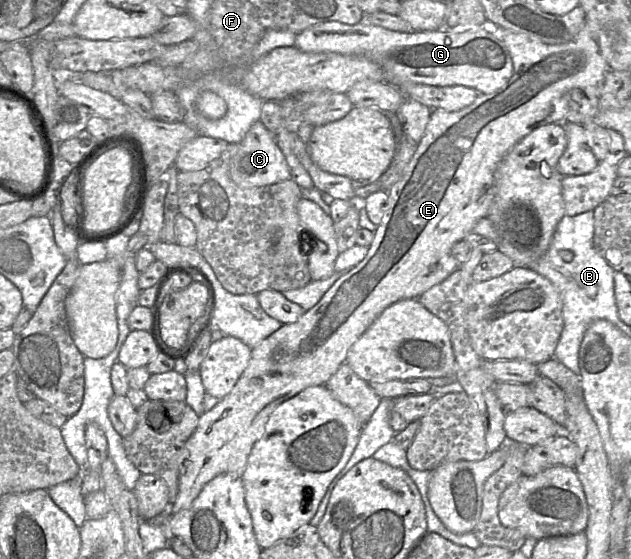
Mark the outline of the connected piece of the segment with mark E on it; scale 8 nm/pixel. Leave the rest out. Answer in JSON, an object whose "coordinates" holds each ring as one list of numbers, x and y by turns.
{"coordinates":[[586,22,580,33,570,42,564,44,549,45,531,39,524,34,512,32,502,27,493,26,493,34,504,43,509,51,513,62,513,75,509,82,490,94,479,94,477,99,469,106,455,112,443,109,432,109,430,120,425,132,410,162,404,169,403,175,388,190,388,209,385,211,377,230,374,233,373,241,364,259,357,265,344,273,322,296,320,301,311,309,306,311,296,322,283,324,277,331,261,341,251,351,248,366,240,376,233,389,209,411,199,417,198,425,187,440,180,456,179,465,179,487,178,495,173,506,173,513,188,509,197,498,203,487,216,476,222,474,242,475,250,452,254,444,261,438,265,431,265,425,272,412,284,401,295,396,302,390,318,385,325,385,329,378,338,370,341,364,345,363,348,350,356,340,369,328,375,319,390,305,402,300,419,298,424,292,433,286,443,282,449,275,459,268,460,263,453,257,451,250,455,243,463,240,466,235,473,233,476,223,488,215,490,205,494,197,494,173,508,151,522,138,531,133,534,129,551,124,563,123,566,120,568,111,567,93,574,88,600,89,607,73,609,72,609,58,612,48,612,36,597,23]]}

